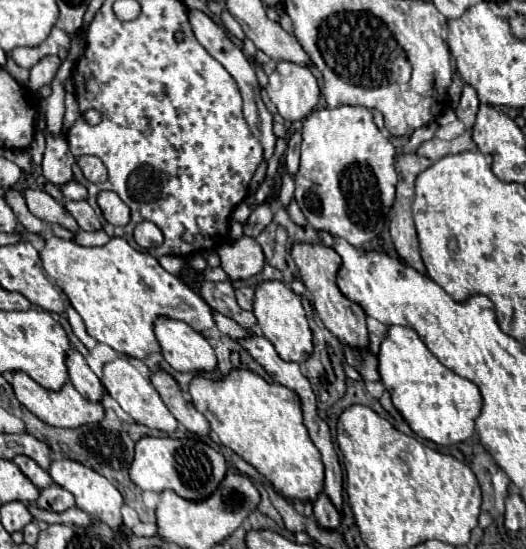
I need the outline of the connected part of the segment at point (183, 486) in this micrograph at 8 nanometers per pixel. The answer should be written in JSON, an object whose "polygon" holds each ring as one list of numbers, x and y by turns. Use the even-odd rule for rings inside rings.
{"polygon":[[143,437,135,445,135,459,131,463,129,475,141,491,161,493,171,489,183,499,199,501,207,499,207,495,213,495,215,487,219,487,219,483,225,479,227,461,207,441,197,437,185,437,181,441,173,437]]}

